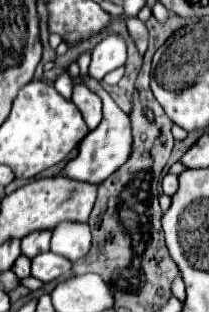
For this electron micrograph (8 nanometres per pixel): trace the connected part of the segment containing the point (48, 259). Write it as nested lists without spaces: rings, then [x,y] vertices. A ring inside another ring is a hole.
[[[53,252],[37,254],[31,260],[31,276],[41,282],[51,282],[69,270],[71,270],[71,262],[65,256],[57,256]]]

